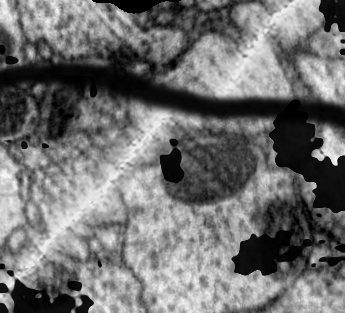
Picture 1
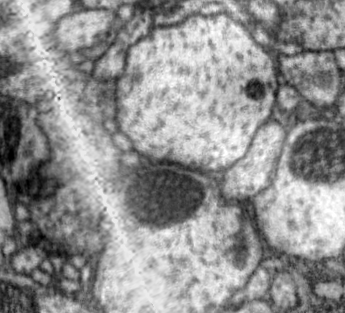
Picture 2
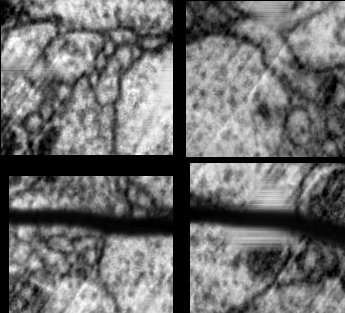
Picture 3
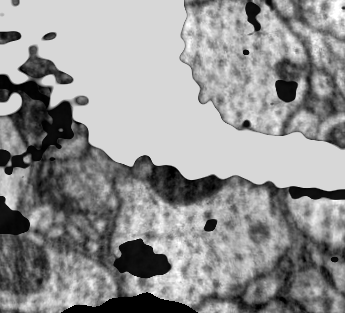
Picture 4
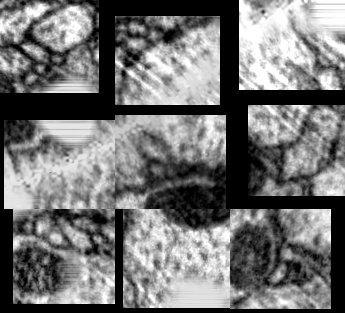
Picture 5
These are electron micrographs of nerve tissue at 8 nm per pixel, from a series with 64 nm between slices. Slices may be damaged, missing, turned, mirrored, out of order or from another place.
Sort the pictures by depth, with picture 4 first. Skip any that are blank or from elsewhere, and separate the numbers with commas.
4, 2, 3, 5, 1

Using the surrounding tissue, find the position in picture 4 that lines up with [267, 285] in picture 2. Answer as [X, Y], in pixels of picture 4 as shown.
[292, 277]

